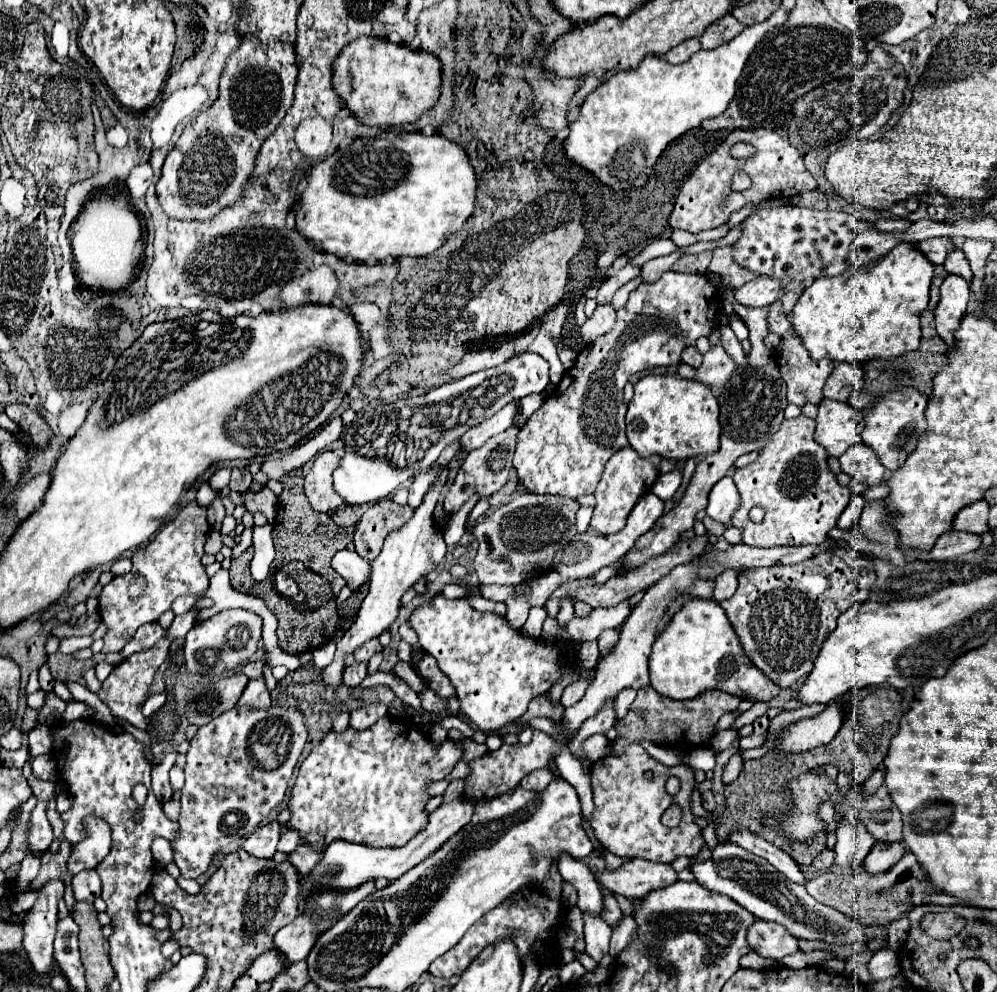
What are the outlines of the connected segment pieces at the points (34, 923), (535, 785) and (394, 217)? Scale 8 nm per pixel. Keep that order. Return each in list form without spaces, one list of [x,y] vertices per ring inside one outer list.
[[[50,881],[38,889],[40,897],[24,919],[24,949],[30,965],[38,973],[52,973],[54,969],[54,937],[58,923],[58,901],[64,897],[64,883]]]
[[[544,769],[532,771],[530,775],[526,775],[526,777],[522,779],[520,787],[528,789],[528,791],[542,791],[542,789],[550,783],[550,779],[552,779],[552,771],[544,771]]]
[[[380,133],[374,139],[356,139],[348,149],[338,149],[332,157],[326,161],[320,161],[318,165],[312,167],[308,173],[308,187],[300,195],[300,209],[296,209],[296,229],[304,233],[306,239],[314,243],[322,243],[322,249],[326,253],[334,253],[340,259],[354,259],[354,261],[364,261],[370,263],[374,261],[394,261],[398,257],[422,257],[430,255],[438,247],[444,245],[444,241],[462,229],[462,225],[468,221],[468,217],[474,213],[474,201],[476,201],[476,189],[478,189],[478,179],[474,173],[474,167],[470,165],[468,153],[454,141],[446,139],[444,135],[422,135],[422,133]]]

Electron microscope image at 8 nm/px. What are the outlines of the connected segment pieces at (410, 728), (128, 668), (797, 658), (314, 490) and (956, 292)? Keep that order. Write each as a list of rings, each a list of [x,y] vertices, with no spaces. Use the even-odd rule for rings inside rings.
[[[386,715],[384,719],[376,721],[368,731],[352,731],[350,727],[342,735],[336,735],[334,731],[330,731],[310,751],[310,755],[304,759],[304,763],[298,769],[298,777],[296,777],[296,783],[292,787],[292,795],[290,795],[290,801],[288,801],[288,807],[292,811],[292,819],[288,821],[288,827],[290,829],[298,829],[300,835],[302,835],[302,841],[308,841],[308,843],[316,845],[320,851],[324,851],[326,845],[332,843],[334,839],[346,839],[346,841],[352,841],[352,843],[364,843],[368,847],[400,847],[400,845],[408,843],[408,839],[412,839],[416,835],[416,831],[420,831],[420,827],[424,827],[424,823],[428,821],[426,819],[428,815],[424,813],[424,807],[426,807],[426,803],[430,799],[430,795],[426,793],[426,783],[444,779],[454,769],[454,765],[460,761],[460,755],[462,755],[460,745],[456,745],[452,741],[444,741],[444,745],[440,749],[434,749],[432,743],[430,743],[430,737],[426,733],[422,733],[410,719],[402,719],[402,717],[388,717]]]
[[[162,637],[162,641],[158,641],[152,649],[148,651],[142,651],[142,653],[134,653],[130,655],[122,665],[114,667],[114,671],[110,673],[110,677],[102,683],[102,689],[98,693],[98,697],[109,708],[114,717],[118,719],[124,719],[128,723],[132,723],[134,727],[146,727],[146,719],[142,715],[142,707],[146,703],[146,695],[148,695],[148,689],[150,689],[150,683],[158,671],[158,667],[164,663],[166,655],[168,655],[168,639]]]
[[[840,545],[798,563],[748,569],[738,577],[736,593],[722,601],[748,659],[776,685],[792,687],[804,679],[816,661],[836,619],[850,607],[860,607],[876,583],[874,563]]]
[[[326,449],[322,453],[318,453],[310,473],[304,477],[304,493],[308,497],[308,501],[312,501],[312,507],[316,511],[328,511],[328,509],[338,509],[338,507],[346,507],[346,501],[334,491],[332,485],[332,473],[336,471],[336,467],[340,465],[340,457]]]
[[[946,275],[940,285],[940,303],[934,311],[936,331],[948,343],[954,345],[954,331],[960,327],[960,319],[966,315],[968,299],[970,299],[970,285],[960,275]]]

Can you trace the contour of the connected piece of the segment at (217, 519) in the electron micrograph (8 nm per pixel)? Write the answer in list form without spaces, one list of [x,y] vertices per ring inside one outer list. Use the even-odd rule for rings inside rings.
[[[212,503],[208,507],[208,523],[214,527],[214,529],[220,529],[222,527],[222,519],[224,519],[224,507],[222,503]]]

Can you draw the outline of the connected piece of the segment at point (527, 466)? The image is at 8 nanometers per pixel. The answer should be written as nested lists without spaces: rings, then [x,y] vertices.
[[[664,273],[654,285],[642,283],[632,293],[628,303],[616,311],[614,331],[596,339],[592,347],[584,347],[578,353],[578,359],[572,369],[568,369],[558,383],[556,391],[544,399],[542,407],[528,419],[528,423],[520,429],[518,445],[514,453],[514,467],[518,471],[518,481],[532,493],[552,493],[564,497],[578,497],[592,493],[600,475],[604,471],[606,461],[624,447],[626,441],[626,405],[622,401],[622,389],[628,379],[644,369],[660,367],[660,365],[678,365],[682,351],[690,345],[696,345],[700,337],[708,337],[716,327],[716,317],[720,315],[720,301],[716,295],[716,287],[704,277],[694,273]]]

